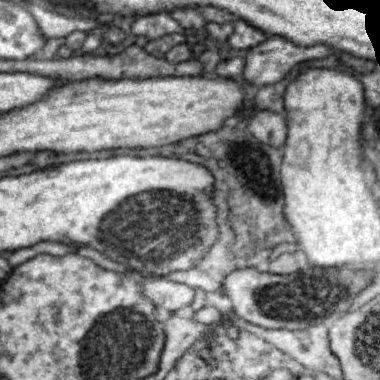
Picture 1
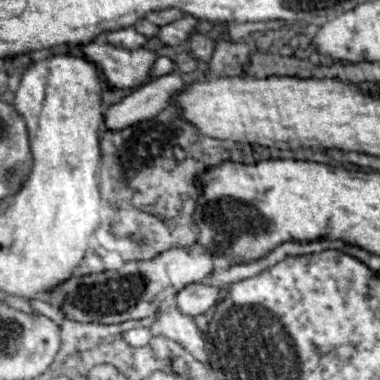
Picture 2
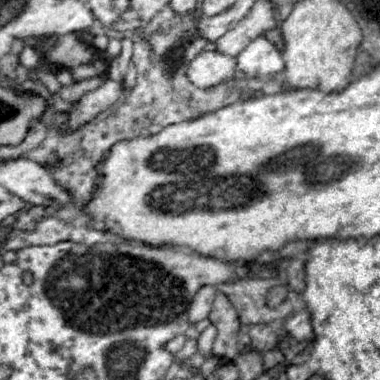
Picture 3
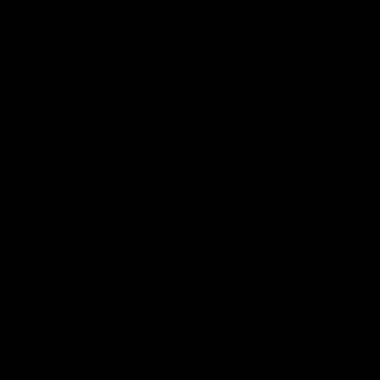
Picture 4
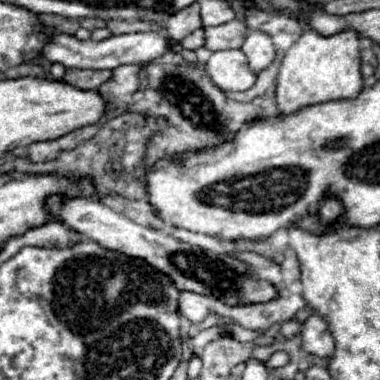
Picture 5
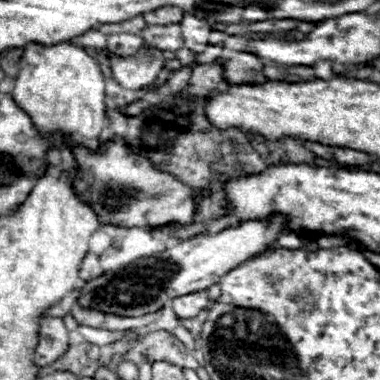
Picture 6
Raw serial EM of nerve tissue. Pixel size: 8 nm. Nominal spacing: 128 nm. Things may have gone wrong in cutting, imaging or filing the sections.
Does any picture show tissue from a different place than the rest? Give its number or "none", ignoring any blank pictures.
none

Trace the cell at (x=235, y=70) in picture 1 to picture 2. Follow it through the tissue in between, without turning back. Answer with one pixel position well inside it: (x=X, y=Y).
(x=163, y=66)

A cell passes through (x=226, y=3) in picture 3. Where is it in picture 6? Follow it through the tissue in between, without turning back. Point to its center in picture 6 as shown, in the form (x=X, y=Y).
(x=171, y=15)

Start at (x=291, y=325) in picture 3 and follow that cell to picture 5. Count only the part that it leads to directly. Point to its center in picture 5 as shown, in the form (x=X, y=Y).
(x=317, y=340)

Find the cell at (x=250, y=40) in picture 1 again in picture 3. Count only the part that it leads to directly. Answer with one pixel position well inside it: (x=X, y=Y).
(x=262, y=59)

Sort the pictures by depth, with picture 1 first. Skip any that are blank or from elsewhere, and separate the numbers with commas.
1, 2, 6, 5, 3

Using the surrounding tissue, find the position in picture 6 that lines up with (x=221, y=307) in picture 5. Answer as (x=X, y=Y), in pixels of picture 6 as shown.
(x=158, y=307)

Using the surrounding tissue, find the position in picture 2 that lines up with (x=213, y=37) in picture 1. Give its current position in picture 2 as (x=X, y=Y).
(x=166, y=37)

